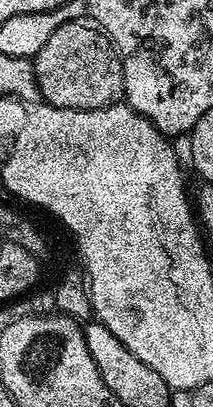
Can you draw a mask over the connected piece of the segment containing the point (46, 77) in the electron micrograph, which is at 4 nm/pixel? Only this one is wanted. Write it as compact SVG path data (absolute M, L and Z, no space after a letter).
M70 22L59 26L43 42L43 50L32 57L31 63L41 100L53 108L90 112L122 103L125 79L117 45L92 23Z

